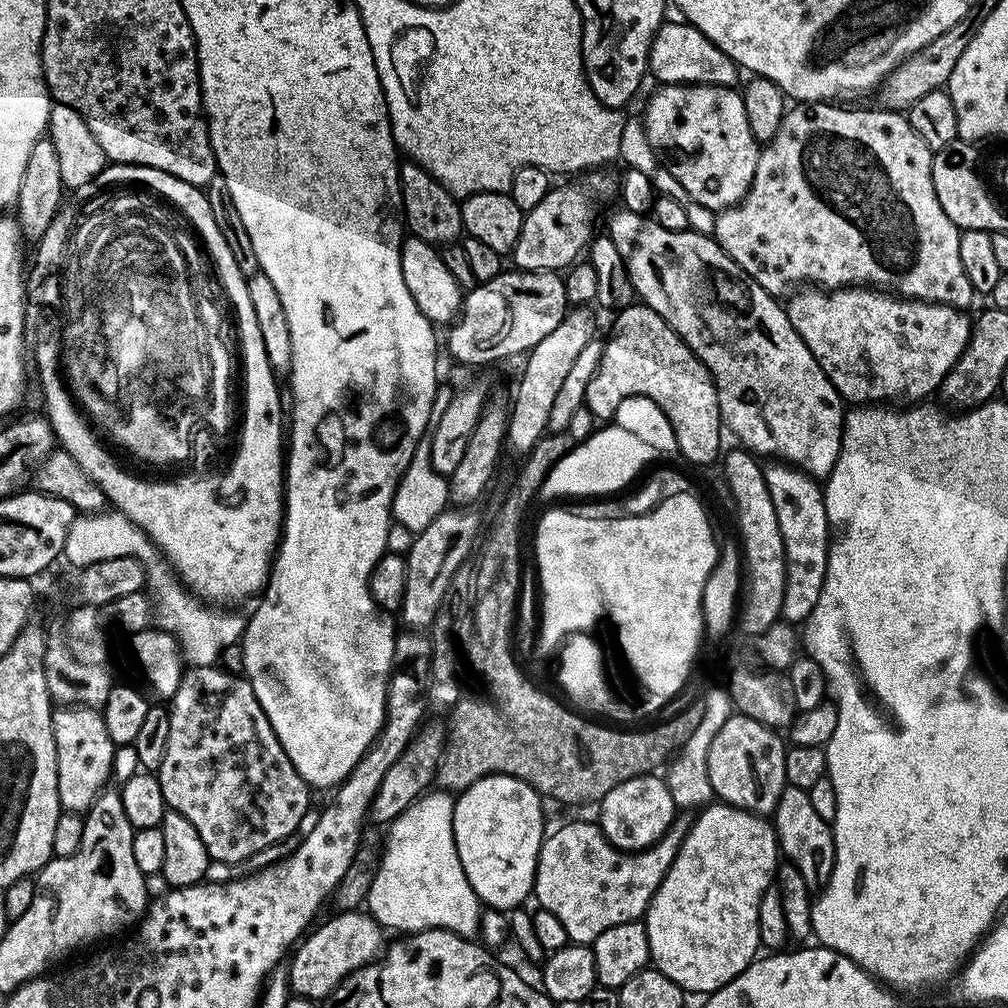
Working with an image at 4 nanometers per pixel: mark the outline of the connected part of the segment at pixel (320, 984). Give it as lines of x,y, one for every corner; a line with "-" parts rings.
357,910
332,914
332,917
321,928
313,927
291,953
286,964
289,989
295,995
305,996
317,1002
331,997
333,990
351,972
357,972
359,968
372,963
381,955
386,944
383,935
385,936
385,933
380,925
367,911

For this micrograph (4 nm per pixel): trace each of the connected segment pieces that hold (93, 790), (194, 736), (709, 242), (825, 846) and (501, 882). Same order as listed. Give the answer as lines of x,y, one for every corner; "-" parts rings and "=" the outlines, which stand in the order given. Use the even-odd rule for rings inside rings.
60,706
53,711
52,729
56,747
56,765
58,766
58,798
63,811
77,814
87,813
88,808
105,791
107,780
112,776
113,756
117,745
113,744
110,734
106,734
106,722
95,708
79,706
=
189,667
180,680
178,690
170,697
170,703
167,705
168,717
170,718
170,738
166,738
166,758
162,758
162,766
158,775
165,805
171,811
182,814
182,818
186,818
186,822
193,824
194,830
198,830
198,838
202,838
202,846
206,846
209,857
213,861
221,860
224,864
236,864
239,860
248,860
251,856
258,855
263,848
268,848
271,844
286,839
303,822
304,815
308,812
308,792
310,793
310,788
300,777
298,770
294,770
282,742
278,742
262,706
254,694
250,681
243,675
237,674
235,676
234,673
227,672
226,669
220,667
=
621,207
619,211
609,218
606,234
614,242
614,246
618,246
618,254
622,254
622,262
630,274
633,293
647,307
656,311
683,338
684,343
688,345
688,349
708,367
708,373
711,374
713,382
716,383
718,406
720,407
723,427
727,431
729,428
741,440
737,441
757,457
775,458
777,461
791,464
793,468
802,469
813,478
826,478
830,475
836,469
836,463
840,457
840,447
844,437
846,401
838,394
838,390
830,382
830,378
826,378
826,374
818,366
814,354
810,354
806,342
802,342
802,338
798,338
794,326
790,326
790,318
787,311
782,307
781,301
766,290
762,290
762,286
758,286
758,282
754,282
754,278
747,276
738,266
738,262
734,262
734,258
730,258
730,254
726,254
726,250
722,250
722,246
711,235
691,230
687,232
666,230
666,226
662,226
651,215
643,212
632,212
626,207
=
785,786
770,820
776,829
776,843
783,859
796,866
802,878
808,883
809,889
823,888
832,873
836,847
832,837
832,825
814,811
808,789
=
487,776
474,782
455,797
454,842
462,870
480,899
481,905
489,909
511,910
521,907
524,899
531,897
536,883
536,863
540,847
544,845
544,804
539,792
529,784
513,776

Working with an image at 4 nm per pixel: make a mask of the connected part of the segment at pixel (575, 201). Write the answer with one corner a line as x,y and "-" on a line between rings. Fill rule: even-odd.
568,184
565,188
549,187
546,198
526,213
518,242
512,247
510,259
521,272
555,272
567,269
581,259
580,251
587,249
594,239
592,227
596,212
588,196
580,188

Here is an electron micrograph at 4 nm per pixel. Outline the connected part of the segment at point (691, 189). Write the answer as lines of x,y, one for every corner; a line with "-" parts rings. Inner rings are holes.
665,84
657,89
648,100
648,109
642,113
644,129
652,147
694,202
713,210
735,208
754,182
754,170
761,153
758,141
750,130
750,122
746,122
743,95
735,87
709,84

